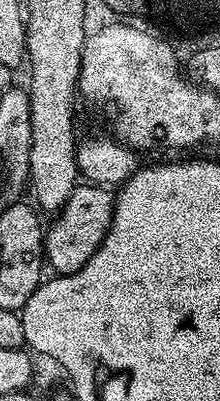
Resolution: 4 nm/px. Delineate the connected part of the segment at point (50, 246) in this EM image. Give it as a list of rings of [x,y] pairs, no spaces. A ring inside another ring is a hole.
[[[90,182],[80,183],[73,194],[69,194],[63,209],[54,213],[52,220],[55,221],[46,225],[43,238],[46,267],[50,271],[52,268],[52,273],[61,276],[81,270],[81,266],[85,266],[85,262],[89,262],[89,258],[93,258],[93,254],[101,246],[105,234],[111,228],[114,213],[115,197],[110,187]]]

